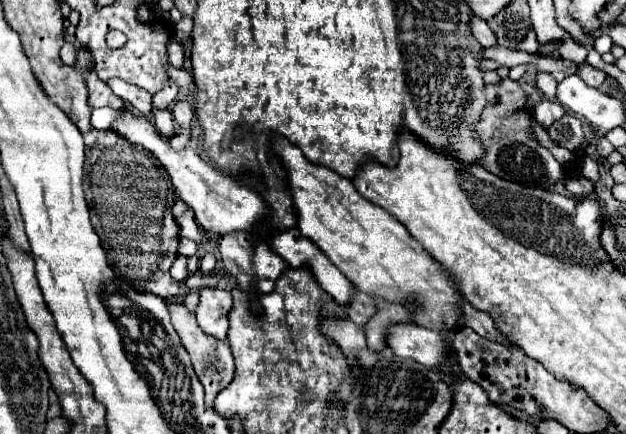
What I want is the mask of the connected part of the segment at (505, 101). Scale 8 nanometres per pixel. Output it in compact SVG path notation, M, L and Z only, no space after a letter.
M501 79L495 85L485 85L483 91L487 105L481 111L479 121L473 125L473 131L483 145L483 157L479 161L481 167L513 183L525 183L531 187L555 191L563 181L563 167L555 161L549 149L541 147L531 135L533 109L539 101L545 99L535 81L521 83L513 79Z

